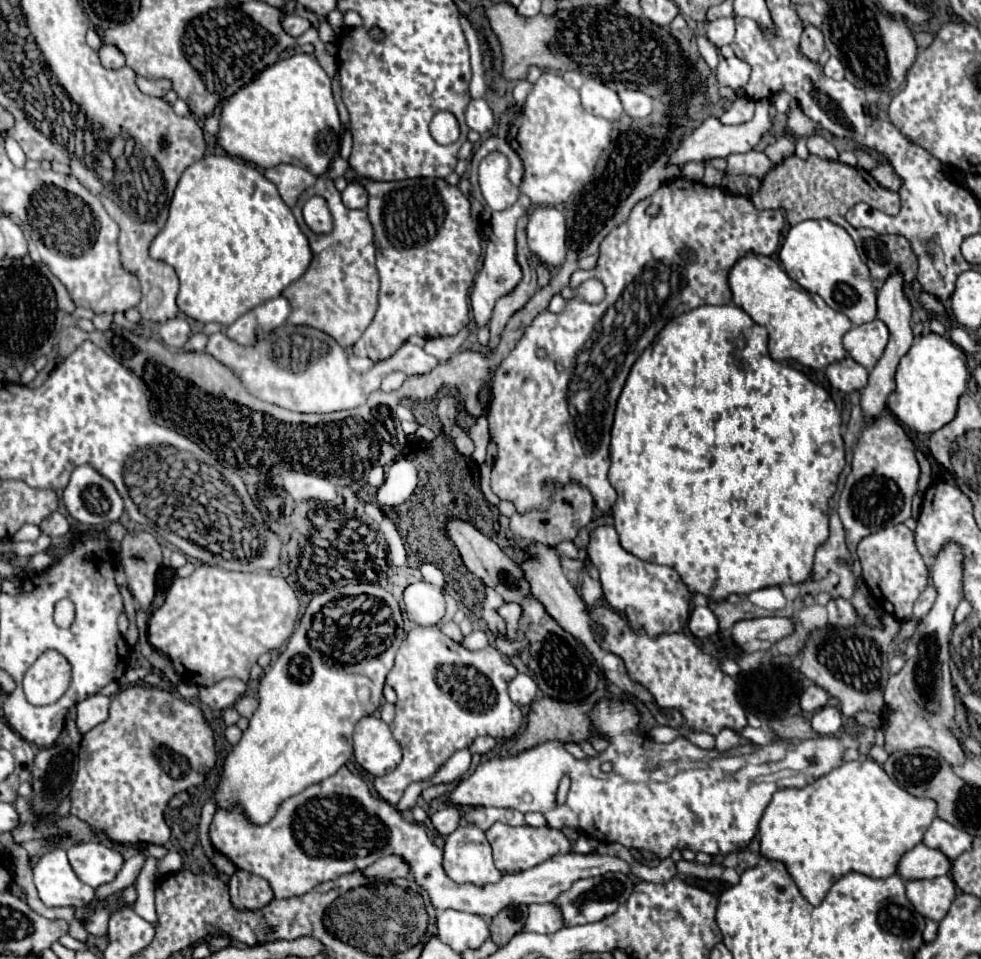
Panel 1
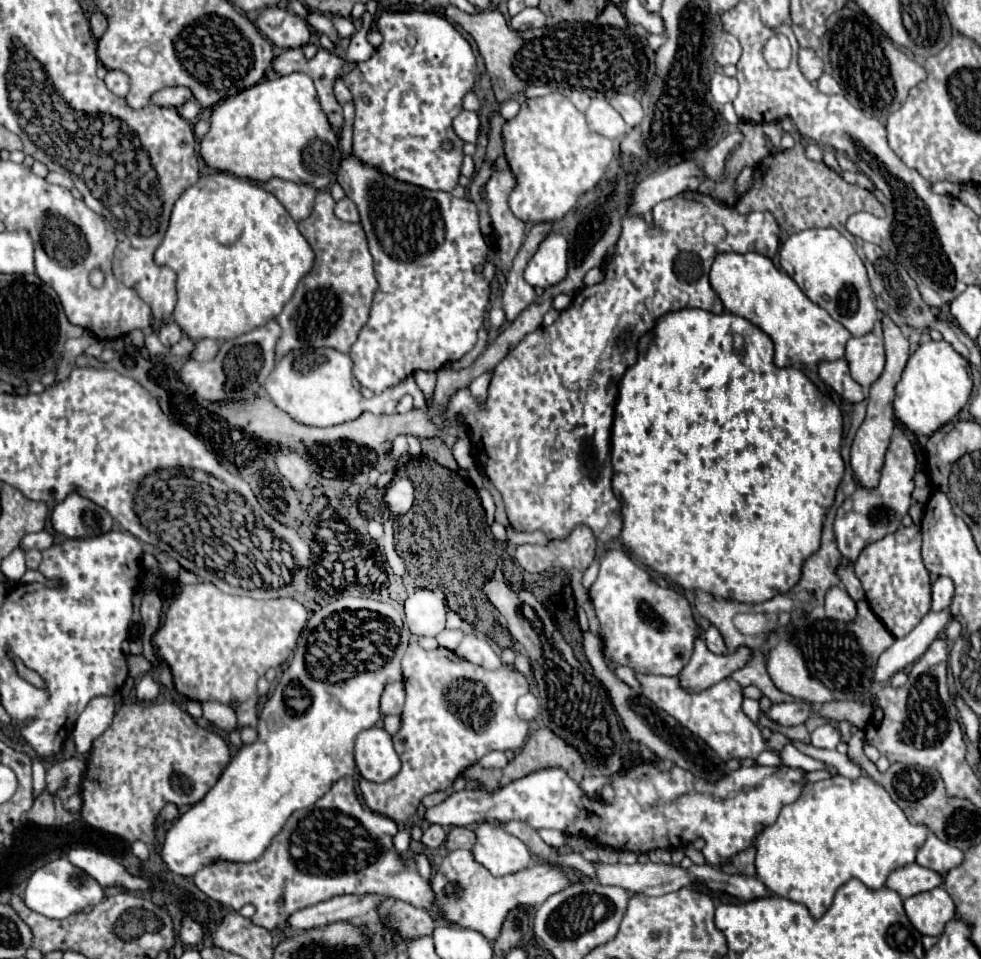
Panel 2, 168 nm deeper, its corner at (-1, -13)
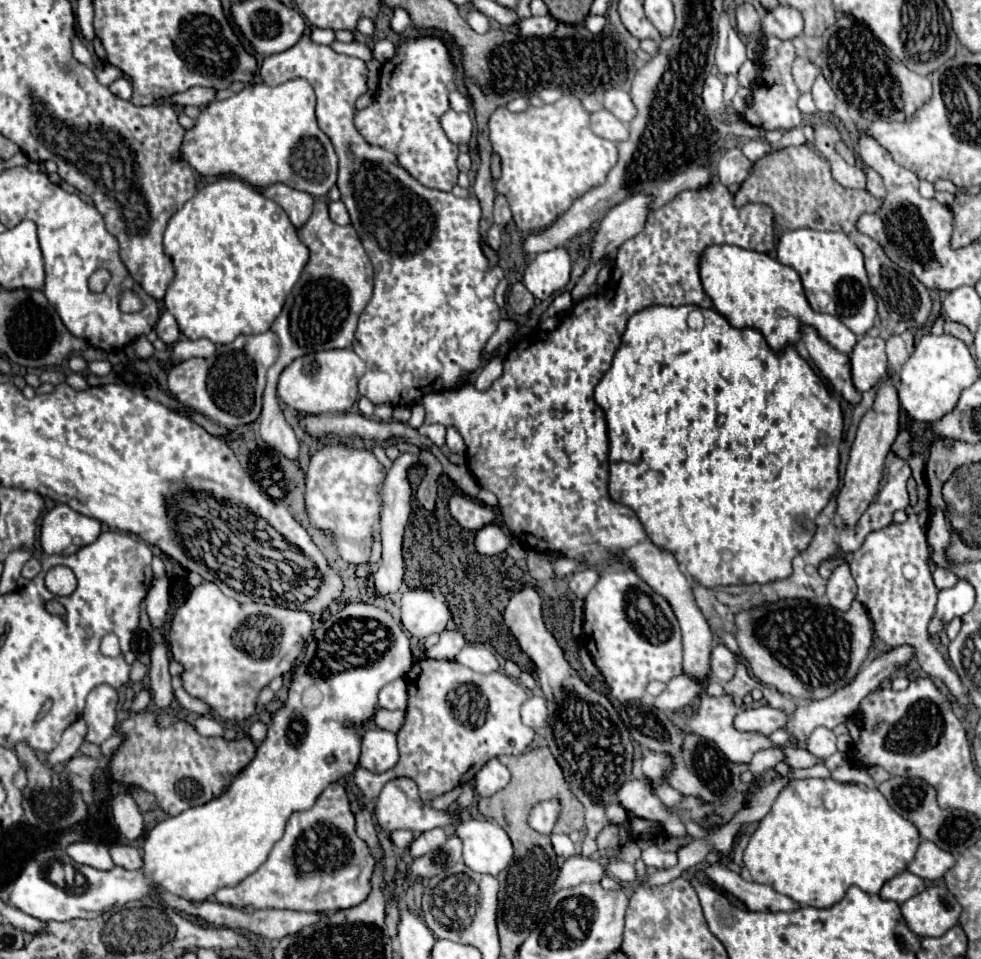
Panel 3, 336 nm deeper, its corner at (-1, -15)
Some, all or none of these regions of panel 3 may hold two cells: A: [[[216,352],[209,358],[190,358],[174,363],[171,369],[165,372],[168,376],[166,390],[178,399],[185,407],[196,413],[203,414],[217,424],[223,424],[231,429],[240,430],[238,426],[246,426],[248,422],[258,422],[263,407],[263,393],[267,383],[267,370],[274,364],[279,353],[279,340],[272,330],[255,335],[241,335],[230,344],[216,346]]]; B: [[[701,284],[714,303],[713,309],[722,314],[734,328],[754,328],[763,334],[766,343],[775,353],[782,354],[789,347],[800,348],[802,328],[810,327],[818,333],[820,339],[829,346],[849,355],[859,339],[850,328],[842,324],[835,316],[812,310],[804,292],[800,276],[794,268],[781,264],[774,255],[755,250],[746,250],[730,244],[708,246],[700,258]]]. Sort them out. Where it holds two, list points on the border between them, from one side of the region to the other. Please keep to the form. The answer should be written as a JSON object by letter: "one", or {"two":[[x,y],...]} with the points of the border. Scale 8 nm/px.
{"A":"one","B":"one"}

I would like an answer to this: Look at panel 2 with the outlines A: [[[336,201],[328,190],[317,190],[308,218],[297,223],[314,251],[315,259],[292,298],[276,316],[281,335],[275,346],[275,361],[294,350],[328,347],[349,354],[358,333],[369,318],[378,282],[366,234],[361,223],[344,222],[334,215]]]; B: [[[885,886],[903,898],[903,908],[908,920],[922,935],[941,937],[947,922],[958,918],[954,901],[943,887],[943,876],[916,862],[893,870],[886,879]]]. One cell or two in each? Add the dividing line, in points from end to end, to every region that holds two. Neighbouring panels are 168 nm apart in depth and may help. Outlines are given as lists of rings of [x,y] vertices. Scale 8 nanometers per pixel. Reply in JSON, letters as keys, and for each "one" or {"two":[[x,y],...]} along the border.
{"A":"one","B":{"two":[[942,885],[922,891],[903,899]]}}

